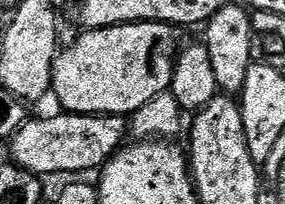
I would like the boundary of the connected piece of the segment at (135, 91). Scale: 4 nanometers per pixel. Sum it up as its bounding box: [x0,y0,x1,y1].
[52,23,180,117]

